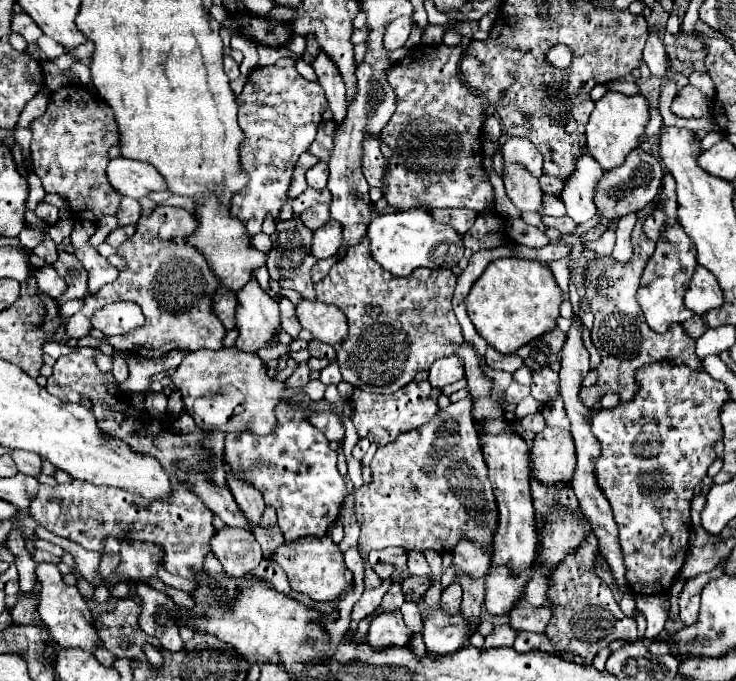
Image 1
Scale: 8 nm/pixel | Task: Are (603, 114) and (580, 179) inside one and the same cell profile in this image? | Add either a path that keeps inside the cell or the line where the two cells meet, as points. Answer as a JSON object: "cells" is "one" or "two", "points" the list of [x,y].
{"cells":"two","points":[[585,146],[588,148],[588,153],[591,154],[591,156],[597,162],[599,162],[601,168],[603,168],[604,171]]}

